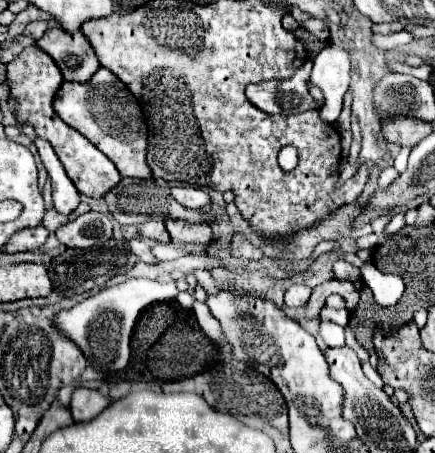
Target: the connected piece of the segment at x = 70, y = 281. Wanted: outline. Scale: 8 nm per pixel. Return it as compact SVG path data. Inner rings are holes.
M110 242L110 244L94 246L88 250L70 250L68 248L64 254L52 258L52 262L48 266L48 276L52 280L52 288L60 296L70 298L74 294L84 294L88 290L104 286L104 282L110 280L112 276L132 270L134 262L136 262L136 256L130 250L126 250L126 244L120 244L120 242L116 242L116 244Z

